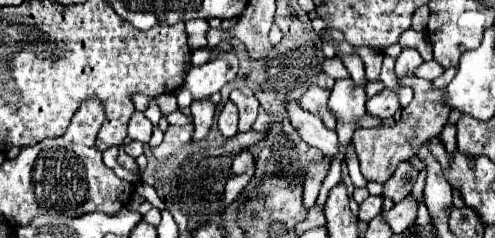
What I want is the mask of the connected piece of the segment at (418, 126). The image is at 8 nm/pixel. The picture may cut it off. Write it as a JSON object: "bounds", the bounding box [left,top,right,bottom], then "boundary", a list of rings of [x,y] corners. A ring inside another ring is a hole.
{"bounds":[353,77,451,183],"boundary":[[[403,77],[399,79],[401,85],[409,85],[415,93],[411,105],[407,105],[403,109],[401,121],[393,127],[371,127],[371,129],[359,129],[353,135],[353,143],[361,161],[361,173],[367,181],[377,181],[377,183],[385,183],[395,167],[401,161],[407,161],[415,155],[415,147],[419,147],[419,143],[425,143],[427,139],[435,137],[441,133],[443,125],[449,119],[451,109],[443,103],[443,99],[447,97],[447,89],[435,89],[431,85],[431,81],[419,79],[419,77]]]}

